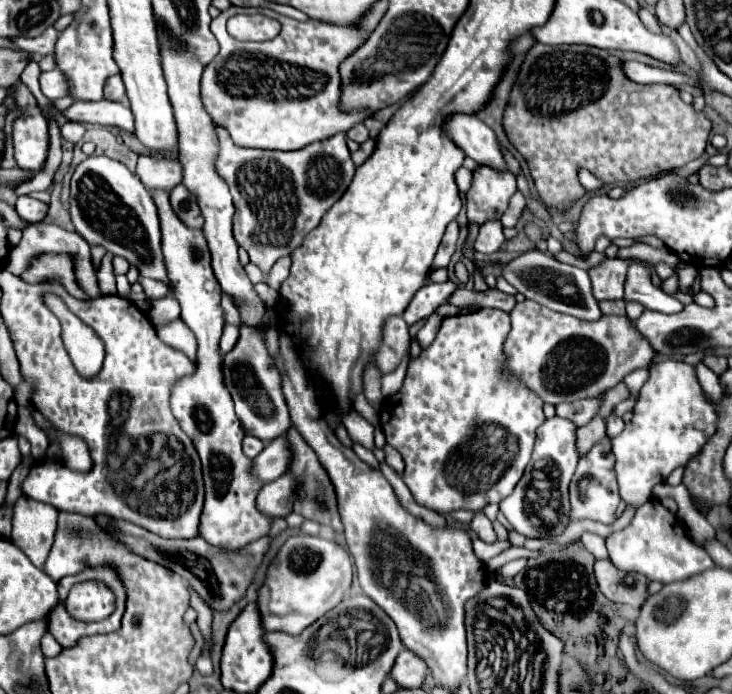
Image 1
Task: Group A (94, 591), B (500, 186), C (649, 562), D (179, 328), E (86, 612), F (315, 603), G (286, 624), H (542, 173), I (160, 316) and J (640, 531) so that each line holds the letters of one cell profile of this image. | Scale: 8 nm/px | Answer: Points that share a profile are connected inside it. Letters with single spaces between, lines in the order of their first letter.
A E
B
C J
D
F G
H
I

